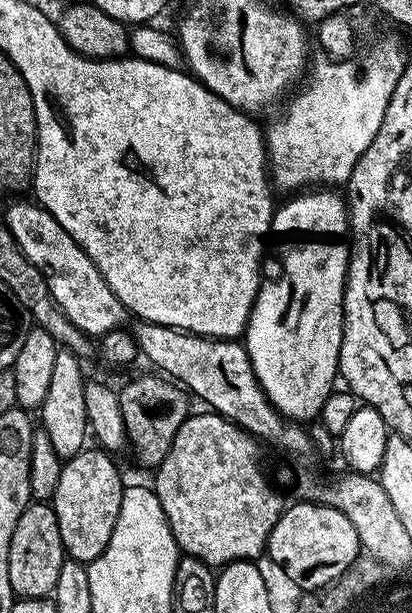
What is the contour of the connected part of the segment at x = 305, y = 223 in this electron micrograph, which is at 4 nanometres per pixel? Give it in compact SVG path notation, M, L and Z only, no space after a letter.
M316 187L311 191L300 191L292 197L284 206L277 208L272 215L271 236L276 236L276 257L265 256L262 262L260 275L260 290L256 292L256 301L252 304L252 314L248 316L248 327L242 334L242 344L248 351L248 358L254 367L254 375L266 391L268 402L279 411L281 417L287 417L297 423L311 422L319 418L320 408L326 403L326 399L333 393L334 385L332 380L337 380L340 368L340 344L342 343L342 331L344 330L344 286L348 275L348 259L350 256L350 245L346 238L348 232L348 210L343 196L340 197L328 187Z

